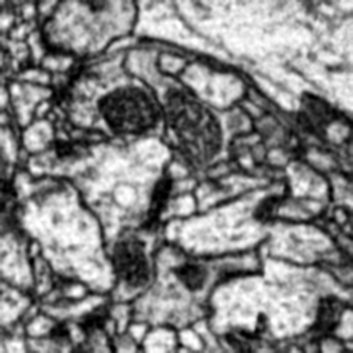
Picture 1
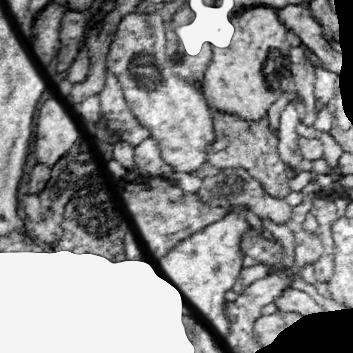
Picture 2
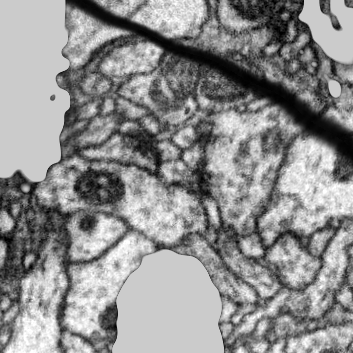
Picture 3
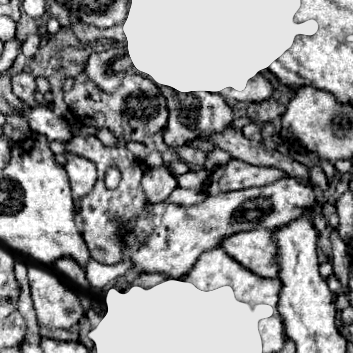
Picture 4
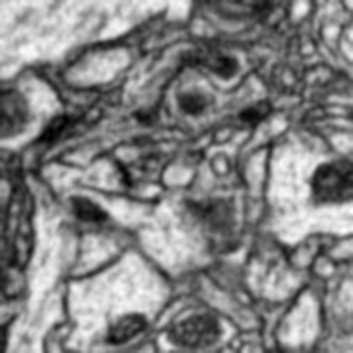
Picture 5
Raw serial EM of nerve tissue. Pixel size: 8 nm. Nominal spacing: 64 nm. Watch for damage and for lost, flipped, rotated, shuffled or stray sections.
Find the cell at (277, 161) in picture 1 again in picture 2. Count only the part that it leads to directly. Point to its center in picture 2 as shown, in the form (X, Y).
(77, 73)

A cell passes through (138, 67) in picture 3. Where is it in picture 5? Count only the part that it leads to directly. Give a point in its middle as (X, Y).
(98, 66)

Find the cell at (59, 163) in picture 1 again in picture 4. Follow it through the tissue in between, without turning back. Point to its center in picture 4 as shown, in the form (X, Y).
(103, 240)

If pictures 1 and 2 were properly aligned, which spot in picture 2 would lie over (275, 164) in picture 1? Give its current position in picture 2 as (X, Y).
(92, 73)

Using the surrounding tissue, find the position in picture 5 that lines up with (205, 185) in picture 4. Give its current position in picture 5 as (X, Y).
(132, 183)

